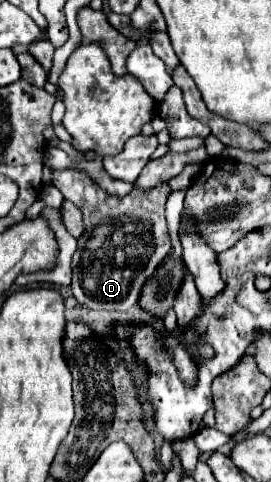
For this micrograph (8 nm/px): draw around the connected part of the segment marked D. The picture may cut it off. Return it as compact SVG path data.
M73 168L55 170L51 184L83 212L85 232L77 240L77 252L73 256L73 296L81 306L91 310L129 310L137 304L145 280L171 250L165 220L165 202L171 194L169 184L159 184L151 190L133 190L117 198L105 194L93 180Z

